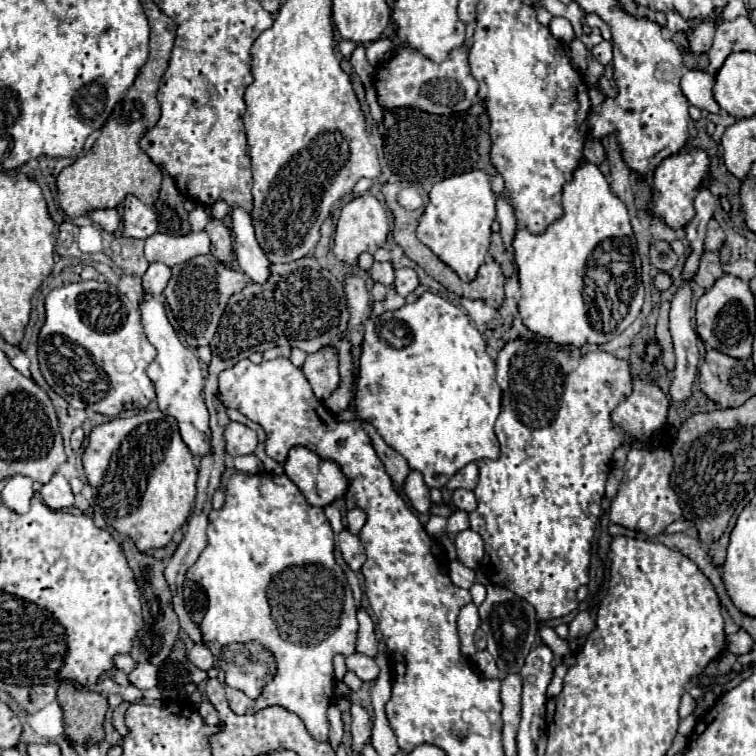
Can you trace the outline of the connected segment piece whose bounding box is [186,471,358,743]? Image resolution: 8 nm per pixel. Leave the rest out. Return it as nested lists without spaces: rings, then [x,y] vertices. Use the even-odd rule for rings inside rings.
[[[266,471],[256,475],[232,475],[226,487],[224,505],[210,513],[206,535],[206,549],[186,573],[188,579],[204,587],[208,597],[208,609],[200,623],[202,643],[212,651],[214,659],[218,659],[222,647],[230,643],[258,641],[272,651],[278,667],[274,679],[262,689],[258,699],[248,699],[240,691],[228,689],[230,709],[234,713],[254,713],[280,705],[296,713],[316,741],[328,741],[330,723],[326,711],[334,699],[336,681],[332,657],[336,653],[356,651],[358,621],[350,585],[334,559],[334,531],[324,509],[308,505],[300,489],[286,475],[276,477]]]

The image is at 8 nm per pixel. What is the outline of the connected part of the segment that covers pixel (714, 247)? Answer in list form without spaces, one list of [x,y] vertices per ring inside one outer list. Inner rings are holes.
[[[712,219],[708,223],[708,233],[706,233],[706,241],[704,241],[704,249],[706,251],[718,251],[724,243],[724,231],[722,227]]]

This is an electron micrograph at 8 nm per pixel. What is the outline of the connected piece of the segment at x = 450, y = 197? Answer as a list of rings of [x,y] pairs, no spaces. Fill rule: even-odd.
[[[470,171],[470,173],[462,173],[462,175],[456,175],[456,177],[448,177],[444,181],[438,181],[430,193],[428,193],[430,201],[428,205],[424,207],[424,213],[418,221],[418,227],[416,227],[416,237],[442,261],[446,263],[448,267],[452,267],[456,271],[456,275],[462,279],[462,281],[474,281],[476,279],[476,273],[478,273],[478,267],[484,263],[486,259],[486,253],[488,253],[488,247],[490,247],[490,225],[496,217],[496,197],[490,189],[490,179],[484,171]]]

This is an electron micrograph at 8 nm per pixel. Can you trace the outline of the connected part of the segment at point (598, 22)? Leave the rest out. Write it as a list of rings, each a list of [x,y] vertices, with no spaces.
[[[584,13],[584,15],[582,15],[582,23],[588,25],[588,27],[598,27],[598,29],[602,31],[603,39],[606,39],[606,41],[612,39],[612,35],[610,35],[610,27],[608,27],[598,15],[594,15],[594,13]]]

